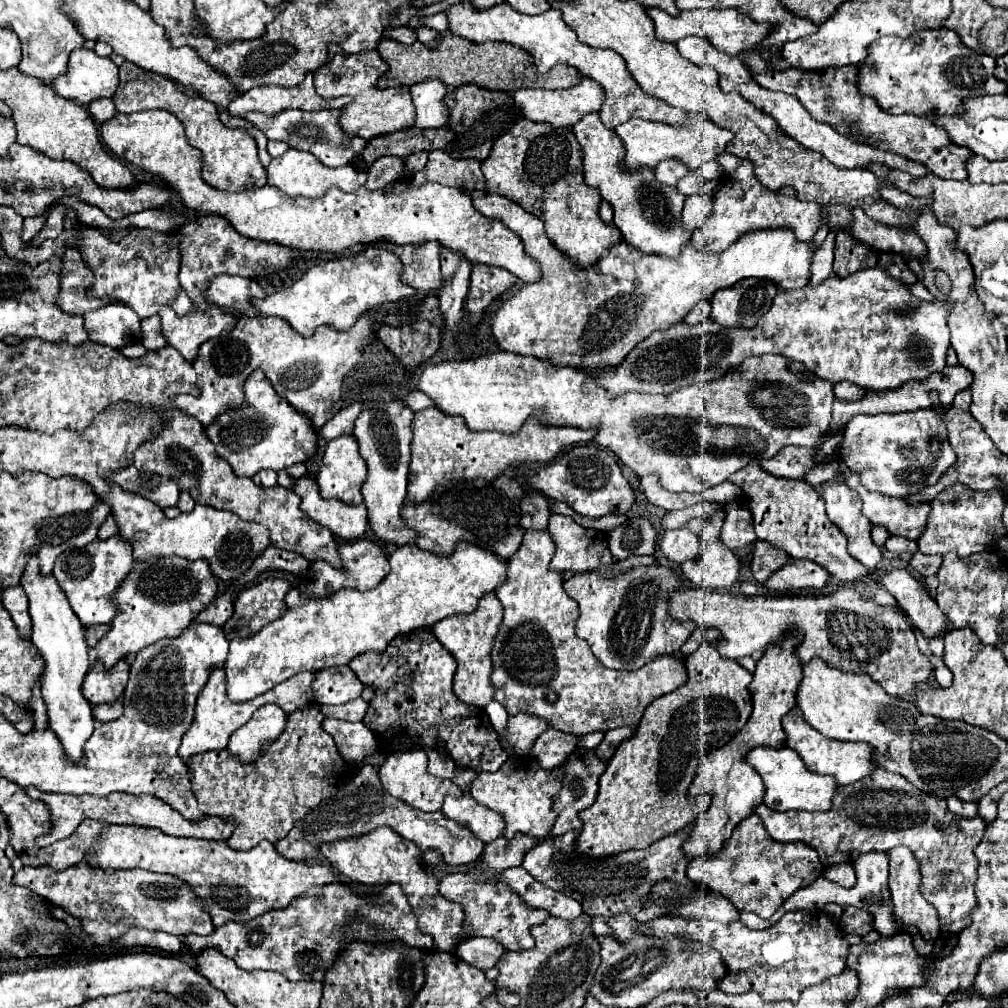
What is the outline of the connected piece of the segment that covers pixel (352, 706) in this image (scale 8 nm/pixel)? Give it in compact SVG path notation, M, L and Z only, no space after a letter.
M360 697L344 705L322 705L322 713L326 717L344 719L344 721L362 721L366 715L366 709L368 709L368 703L364 703Z

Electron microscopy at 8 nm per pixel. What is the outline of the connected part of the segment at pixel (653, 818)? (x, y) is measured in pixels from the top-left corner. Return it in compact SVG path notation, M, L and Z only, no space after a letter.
M714 629L704 633L702 645L692 655L686 657L688 683L652 701L642 721L638 723L634 735L622 741L622 745L616 749L612 761L608 763L604 775L600 777L600 791L596 803L580 813L584 827L580 831L580 839L576 847L582 853L592 857L606 857L628 849L648 847L654 841L670 833L682 831L684 827L694 823L698 817L696 809L700 809L700 813L706 811L708 805L702 805L698 799L692 799L688 795L688 789L696 777L696 769L702 757L706 757L718 747L724 747L746 725L752 713L752 697L748 693L748 683L752 681L752 673L746 671L736 661L718 655L716 649L718 641L720 641L720 633L716 633Z

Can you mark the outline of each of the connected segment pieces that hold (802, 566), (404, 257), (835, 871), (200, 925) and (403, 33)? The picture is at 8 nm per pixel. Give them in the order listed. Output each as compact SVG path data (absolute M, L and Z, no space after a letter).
M792 559L780 571L776 571L766 581L764 587L770 591L780 591L780 593L794 591L794 589L822 591L824 587L828 587L828 583L830 583L828 571L822 565L816 565L804 559Z
M378 241L376 247L384 247L398 255L404 263L402 281L418 291L438 291L442 287L440 275L440 251L442 245L436 241L428 241L424 245L390 245L388 241Z
M842 863L842 865L832 865L828 869L824 869L822 873L826 879L838 883L840 887L852 889L852 885L856 885L856 875L854 875L854 867L850 863Z
M88 865L70 867L60 873L48 867L22 867L14 875L14 883L28 887L50 903L66 909L70 915L82 919L84 931L92 937L94 945L114 943L128 927L164 931L176 937L186 937L188 933L208 935L214 931L212 919L204 911L204 903L192 895L192 889L184 885L184 881L176 881L172 875L144 869L104 871L90 869Z
M390 27L390 29L384 31L384 37L386 37L386 39L396 39L396 41L402 43L402 45L404 45L404 43L406 43L406 45L408 45L408 43L412 45L412 43L416 41L416 31L410 29L410 27L396 27L396 29Z

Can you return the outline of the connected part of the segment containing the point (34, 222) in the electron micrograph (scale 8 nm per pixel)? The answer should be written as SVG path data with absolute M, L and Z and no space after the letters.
M48 211L42 217L28 217L28 219L24 219L24 225L22 225L22 241L28 243L42 229L42 225L46 221L46 215L48 215Z

